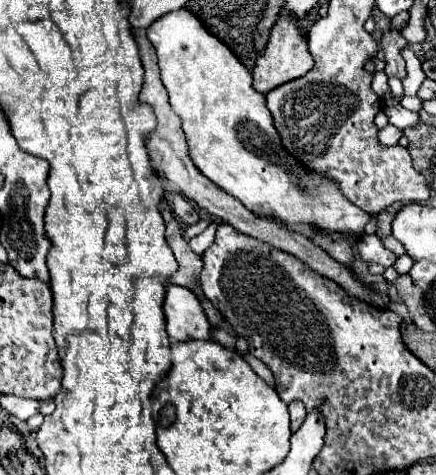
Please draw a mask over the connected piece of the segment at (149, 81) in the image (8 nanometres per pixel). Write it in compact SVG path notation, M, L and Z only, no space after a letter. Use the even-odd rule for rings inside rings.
M134 35L136 43L138 43L138 49L140 49L140 59L142 59L142 65L146 69L144 73L144 85L142 85L142 91L140 91L140 97L138 101L140 103L146 103L152 107L154 115L156 115L156 129L146 137L146 149L148 149L148 155L150 155L150 161L152 165L164 173L164 177L180 191L184 193L190 201L194 201L200 209L204 209L208 215L212 217L218 217L222 219L224 223L232 225L236 231L244 233L244 235L250 235L254 239L260 239L276 249L282 249L294 257L298 257L300 261L304 261L308 267L312 267L316 273L336 281L338 285L342 285L352 297L358 297L362 301L368 301L368 303L376 303L380 309L386 309L388 307L388 297L386 295L378 295L372 287L364 285L362 281L358 281L358 277L354 273L350 273L344 265L336 263L330 255L326 255L320 247L316 247L308 237L304 237L302 233L296 233L296 231L290 231L288 227L284 227L282 223L276 223L274 219L266 219L266 217L258 217L254 213L250 213L238 199L230 197L228 193L224 193L222 189L218 189L212 181L208 181L202 173L198 173L198 169L194 167L194 163L190 161L188 157L188 147L186 147L186 139L182 135L182 129L180 129L180 117L172 111L172 105L168 101L168 93L166 93L166 87L162 85L162 79L160 79L160 69L158 69L158 61L156 61L156 53L154 53L154 47L150 45L150 41L146 37L138 37Z

